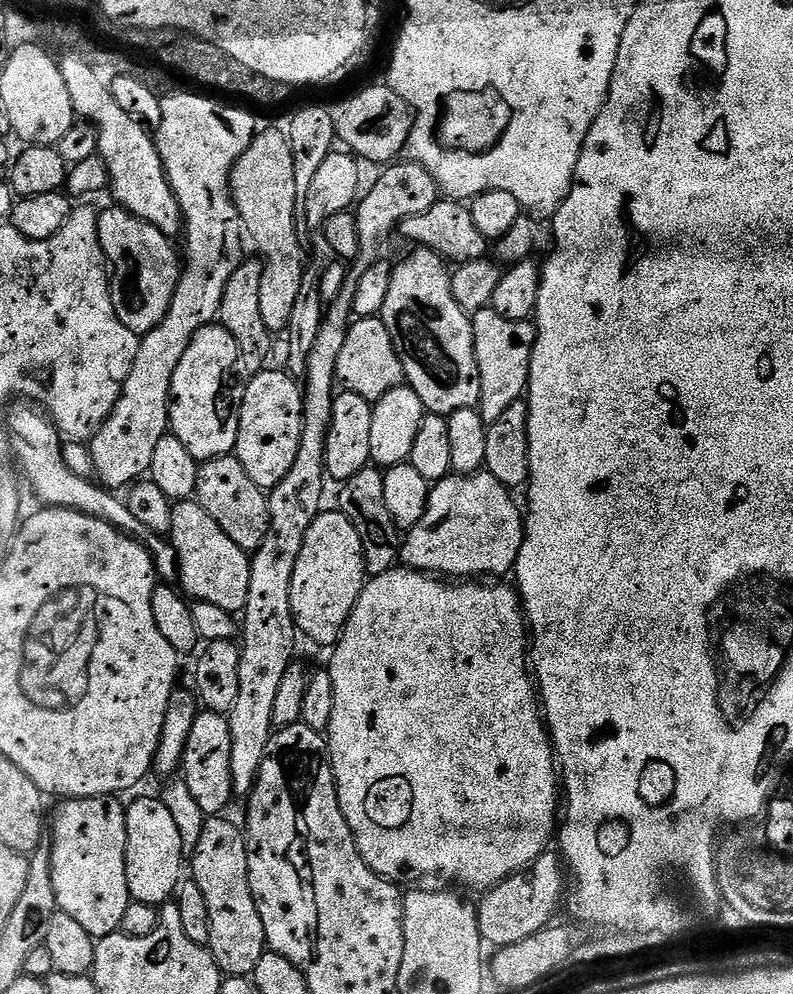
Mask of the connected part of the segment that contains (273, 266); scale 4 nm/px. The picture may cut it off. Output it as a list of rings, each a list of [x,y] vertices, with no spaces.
[[[257,131],[252,144],[234,162],[232,173],[228,176],[228,190],[232,193],[232,201],[240,215],[243,231],[252,239],[252,244],[261,252],[264,273],[262,286],[259,288],[259,304],[262,322],[266,322],[266,330],[273,334],[283,333],[290,322],[290,313],[294,311],[294,302],[298,299],[298,286],[302,286],[302,278],[306,267],[306,254],[300,250],[302,243],[297,239],[294,224],[294,158],[291,157],[287,135],[280,132]]]

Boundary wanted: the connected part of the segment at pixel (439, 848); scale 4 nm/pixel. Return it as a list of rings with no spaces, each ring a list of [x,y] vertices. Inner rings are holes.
[[[397,566],[391,572],[381,576],[373,576],[365,583],[362,594],[346,622],[343,634],[336,641],[332,652],[330,671],[334,682],[334,714],[330,714],[330,726],[326,733],[328,742],[328,759],[332,762],[332,773],[336,779],[336,793],[342,814],[354,834],[354,842],[362,854],[369,868],[384,877],[385,880],[401,882],[400,880],[420,880],[423,876],[441,876],[444,880],[453,880],[464,888],[480,888],[487,890],[496,884],[501,884],[508,876],[523,872],[531,868],[532,863],[549,851],[551,842],[558,832],[558,813],[562,808],[562,784],[558,779],[558,765],[552,751],[552,738],[548,735],[546,721],[542,715],[542,705],[538,699],[538,689],[530,675],[530,648],[526,643],[526,617],[522,601],[515,587],[507,588],[504,582],[445,582],[440,578],[433,578],[423,572],[414,572],[410,568]]]

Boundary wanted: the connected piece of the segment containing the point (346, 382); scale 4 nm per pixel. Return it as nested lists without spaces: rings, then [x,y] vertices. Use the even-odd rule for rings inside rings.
[[[375,316],[353,319],[348,325],[346,342],[342,342],[342,354],[338,354],[336,378],[339,387],[346,392],[358,394],[373,402],[381,400],[387,392],[405,383],[402,362],[394,350],[390,330],[386,330],[383,320]]]

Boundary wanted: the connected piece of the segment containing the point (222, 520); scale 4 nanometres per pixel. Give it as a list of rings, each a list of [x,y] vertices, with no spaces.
[[[235,455],[219,456],[217,460],[206,460],[199,465],[195,499],[204,507],[206,514],[210,514],[210,518],[214,518],[218,526],[222,526],[226,538],[230,538],[234,546],[249,554],[256,553],[262,546],[268,529],[268,497],[265,489],[254,486],[254,482],[250,482],[250,474],[242,470],[242,462],[238,462]]]

